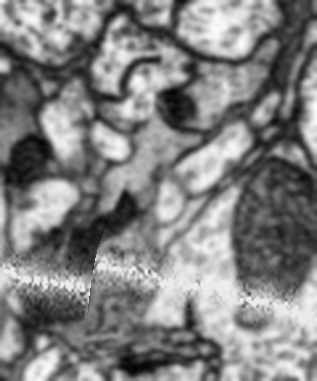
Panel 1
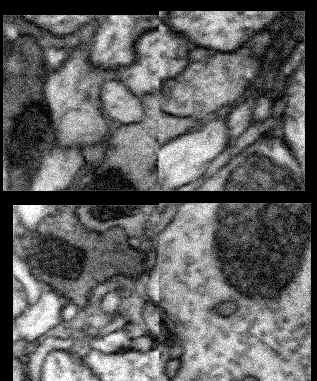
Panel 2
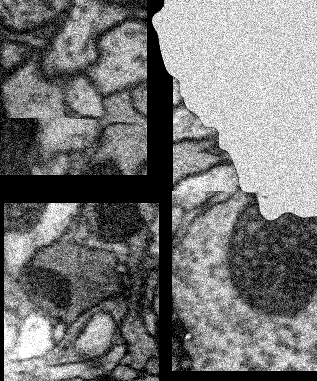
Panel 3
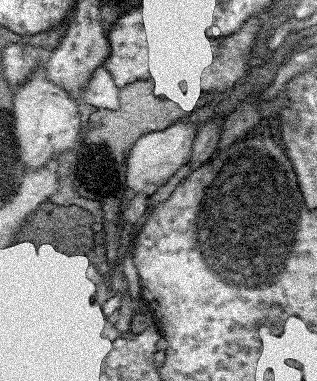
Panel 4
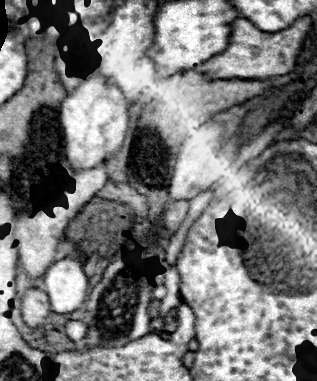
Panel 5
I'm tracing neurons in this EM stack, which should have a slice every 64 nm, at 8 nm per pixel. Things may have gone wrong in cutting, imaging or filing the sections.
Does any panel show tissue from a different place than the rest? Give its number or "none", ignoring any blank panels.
none

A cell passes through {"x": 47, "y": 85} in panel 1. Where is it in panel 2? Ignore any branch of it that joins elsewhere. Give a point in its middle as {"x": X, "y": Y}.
{"x": 53, "y": 56}

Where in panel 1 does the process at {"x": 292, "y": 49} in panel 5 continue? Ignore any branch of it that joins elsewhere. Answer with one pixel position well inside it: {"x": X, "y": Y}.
{"x": 201, "y": 106}

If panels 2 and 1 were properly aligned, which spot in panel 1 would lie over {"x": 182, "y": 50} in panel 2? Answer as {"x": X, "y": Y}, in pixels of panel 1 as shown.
{"x": 196, "y": 61}

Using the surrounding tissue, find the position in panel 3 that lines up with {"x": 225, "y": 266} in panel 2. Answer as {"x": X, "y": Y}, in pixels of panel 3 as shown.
{"x": 242, "y": 277}

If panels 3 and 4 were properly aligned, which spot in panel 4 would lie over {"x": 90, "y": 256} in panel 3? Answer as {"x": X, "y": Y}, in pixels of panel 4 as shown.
{"x": 67, "y": 218}

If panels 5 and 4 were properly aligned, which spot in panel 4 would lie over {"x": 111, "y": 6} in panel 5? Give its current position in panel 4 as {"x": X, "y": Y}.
{"x": 66, "y": 24}

